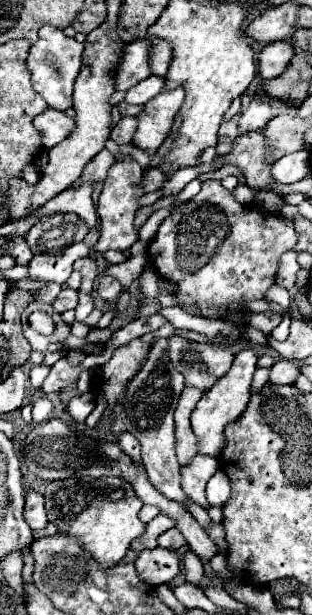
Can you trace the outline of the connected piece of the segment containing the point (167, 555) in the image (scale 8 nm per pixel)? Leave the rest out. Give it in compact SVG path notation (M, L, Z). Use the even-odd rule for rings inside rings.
M156 547L150 551L140 551L134 565L136 565L138 577L144 583L150 583L150 587L158 587L176 577L180 569L180 557L174 549Z

